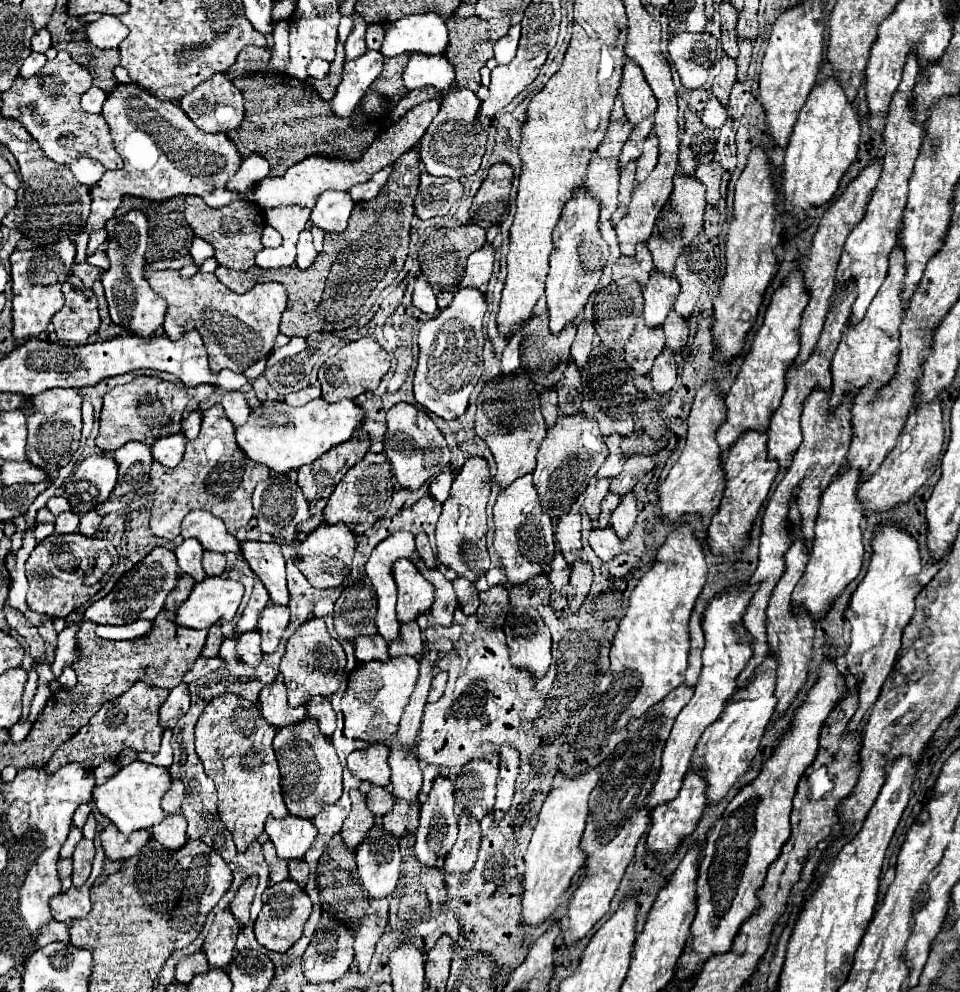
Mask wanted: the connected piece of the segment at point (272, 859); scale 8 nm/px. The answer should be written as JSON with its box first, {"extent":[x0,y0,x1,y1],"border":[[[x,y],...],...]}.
{"extent":[262,841,288,883],"border":[[[266,841],[262,845],[262,853],[264,853],[264,859],[270,867],[270,883],[280,883],[284,879],[288,879],[288,865],[286,865],[286,859],[280,859],[274,851],[274,845],[270,841]]]}

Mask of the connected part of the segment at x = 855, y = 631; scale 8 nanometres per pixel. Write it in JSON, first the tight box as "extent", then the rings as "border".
{"extent":[846,523,920,733],"border":[[[886,523],[886,525],[880,525],[876,529],[876,535],[874,535],[874,543],[872,543],[872,559],[870,559],[870,567],[868,567],[868,573],[866,577],[862,579],[862,583],[858,585],[858,589],[854,591],[852,599],[850,599],[850,609],[852,609],[852,617],[850,617],[850,633],[852,633],[852,643],[850,643],[850,649],[846,653],[846,663],[848,663],[848,671],[852,677],[856,677],[856,685],[858,685],[858,699],[860,699],[860,705],[858,705],[858,711],[854,713],[854,717],[850,719],[848,723],[848,731],[854,733],[858,729],[858,725],[862,723],[866,711],[876,703],[878,695],[880,695],[880,689],[886,681],[886,677],[890,675],[890,671],[894,669],[894,663],[896,663],[896,657],[898,657],[898,651],[900,651],[900,639],[902,639],[902,631],[906,627],[906,623],[910,621],[910,617],[914,615],[914,599],[916,595],[920,593],[920,585],[916,581],[918,573],[920,573],[920,553],[918,553],[918,543],[916,539],[902,531],[896,523]]]}

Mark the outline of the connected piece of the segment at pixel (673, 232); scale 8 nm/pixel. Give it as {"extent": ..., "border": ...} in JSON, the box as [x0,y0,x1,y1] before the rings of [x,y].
{"extent":[646,173,706,275],"border":[[[676,173],[674,175],[674,189],[656,219],[656,225],[654,225],[650,239],[646,241],[646,245],[654,257],[654,267],[660,273],[672,275],[674,261],[676,261],[678,253],[682,251],[682,247],[686,247],[686,243],[690,243],[702,231],[704,207],[706,207],[706,187],[696,177]]]}

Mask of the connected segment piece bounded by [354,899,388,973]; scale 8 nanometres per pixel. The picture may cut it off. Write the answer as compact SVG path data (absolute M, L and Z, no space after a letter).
M370 899L370 907L362 925L354 935L354 951L356 951L356 967L360 973L368 971L370 959L374 955L374 945L382 937L388 925L388 899Z

